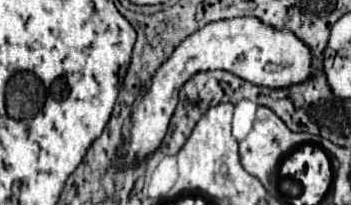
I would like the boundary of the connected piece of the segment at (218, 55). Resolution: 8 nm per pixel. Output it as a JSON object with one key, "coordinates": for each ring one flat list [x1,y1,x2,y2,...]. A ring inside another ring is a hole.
{"coordinates":[[231,18,211,22,183,40,171,58,155,72,147,96,133,110,133,126,121,148,119,164,131,164,157,150,169,126,169,118,177,106,181,86,191,76,205,70,227,70,251,84,269,88,283,88,291,86,293,82,305,82,305,78,313,74,309,48,295,34,265,26,257,18]]}

